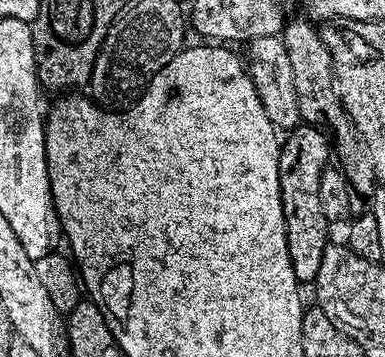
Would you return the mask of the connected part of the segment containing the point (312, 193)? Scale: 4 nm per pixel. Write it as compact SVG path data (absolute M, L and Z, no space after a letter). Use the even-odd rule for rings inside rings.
M305 124L298 125L285 135L278 152L280 204L284 208L288 256L299 284L313 283L314 277L320 272L320 260L324 260L324 248L328 245L328 223L324 207L320 204L320 176L331 158L331 139L323 131Z

